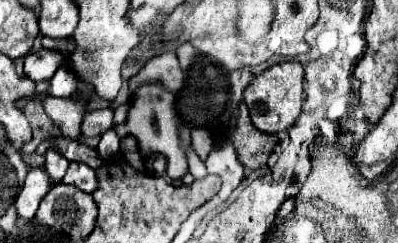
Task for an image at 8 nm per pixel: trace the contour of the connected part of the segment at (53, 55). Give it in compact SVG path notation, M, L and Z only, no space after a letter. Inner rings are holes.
M38 50L38 52L30 52L24 58L24 76L28 76L34 82L40 80L50 80L54 76L54 72L64 64L64 54L58 50Z

